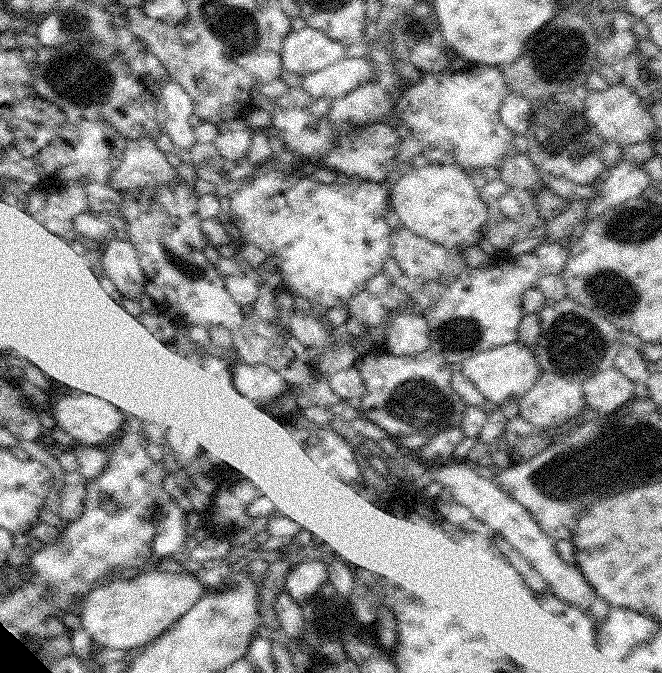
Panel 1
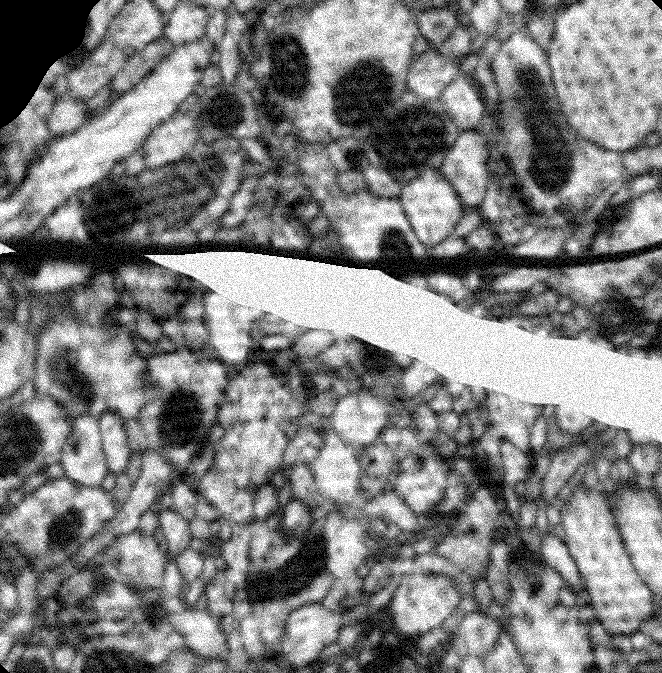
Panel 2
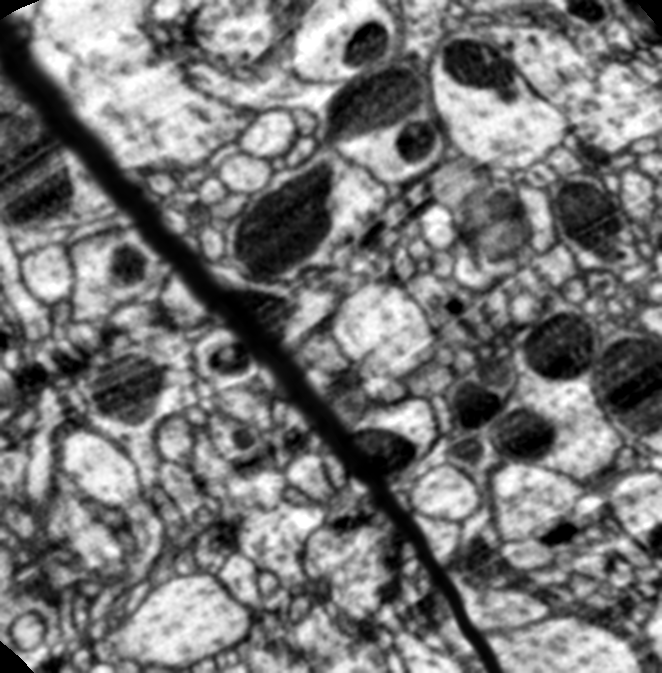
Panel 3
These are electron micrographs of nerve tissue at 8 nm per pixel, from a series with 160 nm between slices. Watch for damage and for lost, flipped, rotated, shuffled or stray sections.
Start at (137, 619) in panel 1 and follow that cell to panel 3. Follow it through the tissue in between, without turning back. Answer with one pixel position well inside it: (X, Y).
(184, 620)

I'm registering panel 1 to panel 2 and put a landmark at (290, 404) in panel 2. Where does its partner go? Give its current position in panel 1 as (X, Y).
(306, 257)

